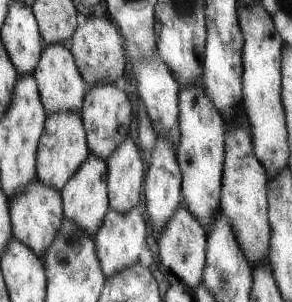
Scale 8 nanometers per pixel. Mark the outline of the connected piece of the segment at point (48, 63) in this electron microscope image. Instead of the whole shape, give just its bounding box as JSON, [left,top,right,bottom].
[32,43,88,115]

